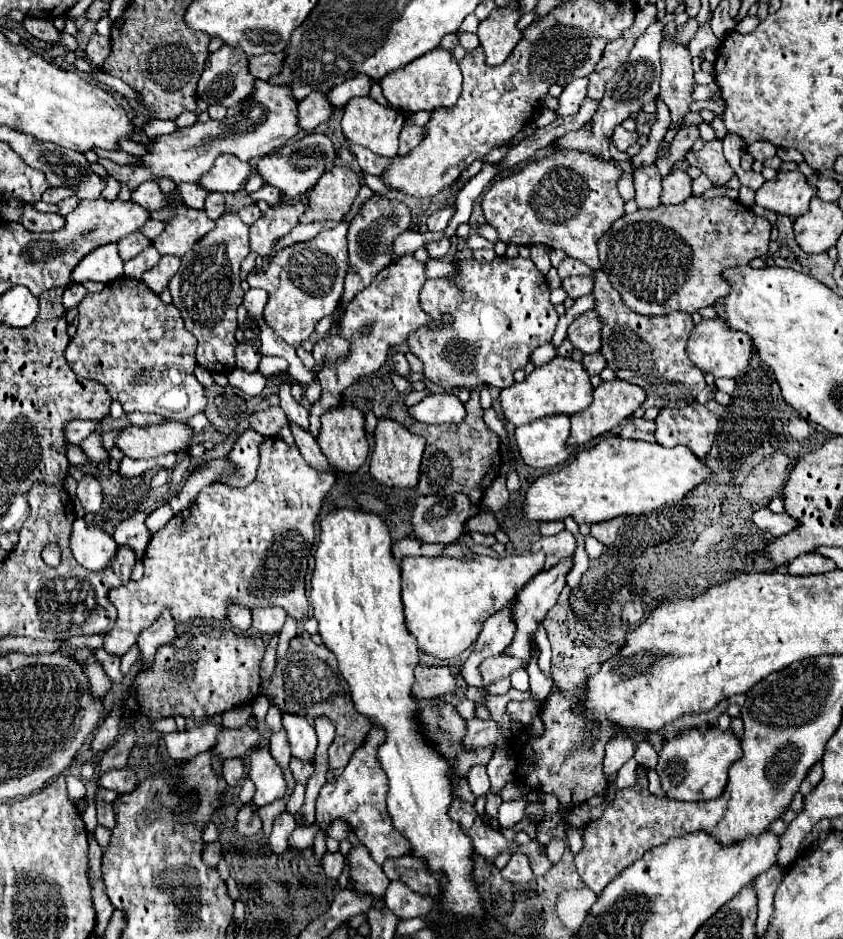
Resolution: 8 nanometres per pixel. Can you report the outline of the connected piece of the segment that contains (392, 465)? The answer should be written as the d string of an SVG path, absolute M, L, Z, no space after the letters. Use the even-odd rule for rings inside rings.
M378 418L378 426L374 432L374 452L370 460L370 472L372 476L388 486L400 486L400 488L412 488L418 484L418 474L420 474L420 462L422 462L422 452L424 452L424 438L408 432L406 426L402 426L396 420L390 418Z

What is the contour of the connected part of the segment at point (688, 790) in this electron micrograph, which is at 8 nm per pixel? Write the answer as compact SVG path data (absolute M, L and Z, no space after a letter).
M714 726L708 728L706 732L700 732L698 728L692 728L664 742L656 772L660 776L662 790L666 792L668 798L688 800L688 802L712 800L722 796L728 782L728 768L736 760L740 760L740 756L742 756L740 738L736 738L732 730L720 730Z

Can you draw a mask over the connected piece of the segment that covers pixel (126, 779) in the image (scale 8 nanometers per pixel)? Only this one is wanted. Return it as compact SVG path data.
M130 768L110 770L98 778L98 786L104 786L104 788L114 790L118 794L126 794L136 788L136 774Z

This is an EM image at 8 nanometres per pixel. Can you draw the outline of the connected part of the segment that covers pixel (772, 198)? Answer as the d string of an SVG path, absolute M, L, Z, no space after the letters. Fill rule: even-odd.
M800 170L778 172L774 180L764 182L764 186L756 190L756 204L774 210L776 214L798 218L808 212L812 196L816 196L816 188L808 184Z

